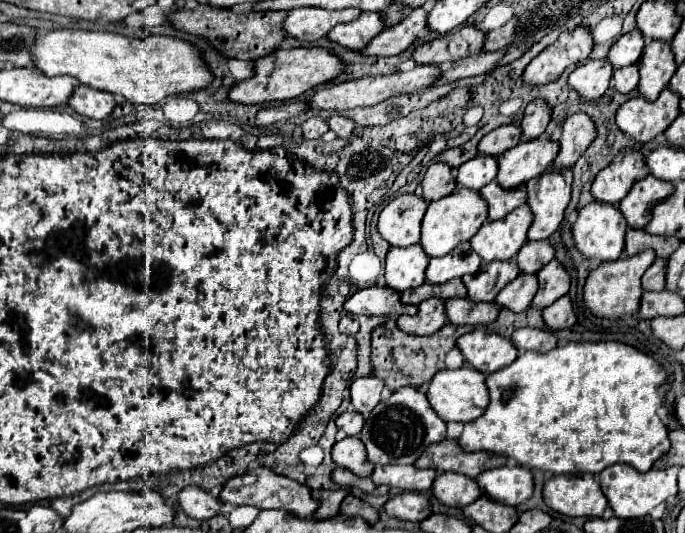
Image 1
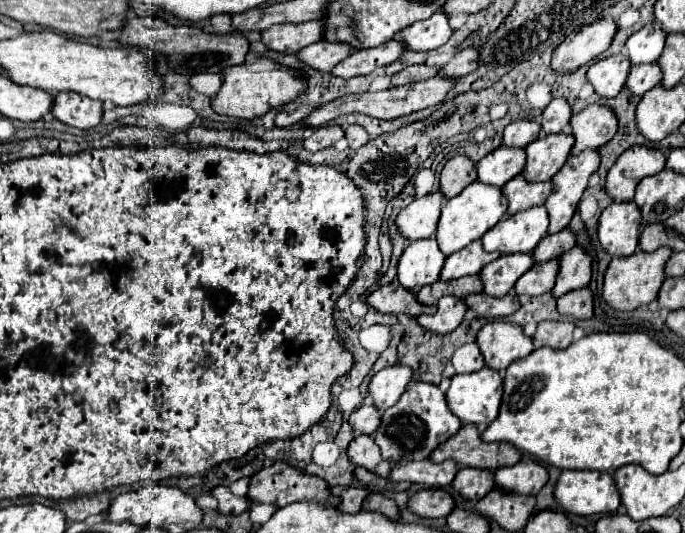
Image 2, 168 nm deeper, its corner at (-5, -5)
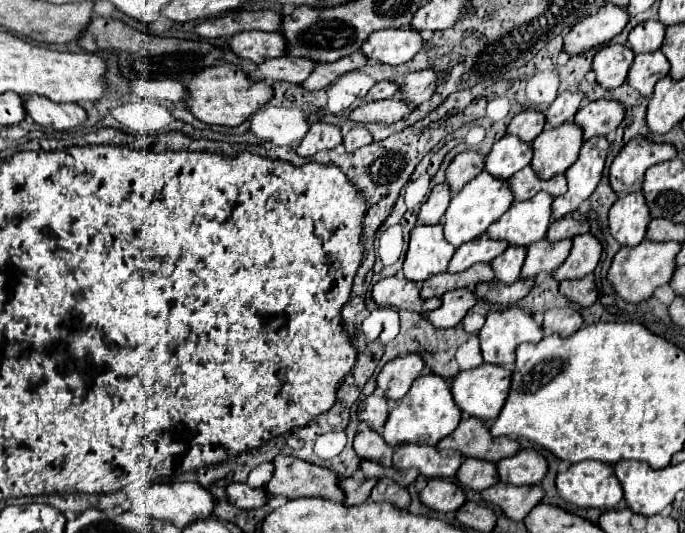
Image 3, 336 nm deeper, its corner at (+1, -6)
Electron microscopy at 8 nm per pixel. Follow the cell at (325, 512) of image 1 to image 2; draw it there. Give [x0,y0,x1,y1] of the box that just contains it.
[339,487,369,513]

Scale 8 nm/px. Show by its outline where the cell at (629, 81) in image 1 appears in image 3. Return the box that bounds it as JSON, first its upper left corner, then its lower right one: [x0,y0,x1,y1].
[627,50,669,96]

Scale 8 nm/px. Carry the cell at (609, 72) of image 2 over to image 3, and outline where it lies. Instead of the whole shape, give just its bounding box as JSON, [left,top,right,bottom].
[593,42,635,88]

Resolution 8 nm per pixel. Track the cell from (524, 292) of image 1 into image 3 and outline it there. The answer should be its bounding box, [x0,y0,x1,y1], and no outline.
[521,238,571,276]

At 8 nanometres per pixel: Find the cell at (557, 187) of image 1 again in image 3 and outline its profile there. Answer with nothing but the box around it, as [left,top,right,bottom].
[553,136,609,218]

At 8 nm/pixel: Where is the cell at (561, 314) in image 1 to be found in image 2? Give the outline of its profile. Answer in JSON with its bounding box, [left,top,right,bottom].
[557,287,593,319]

